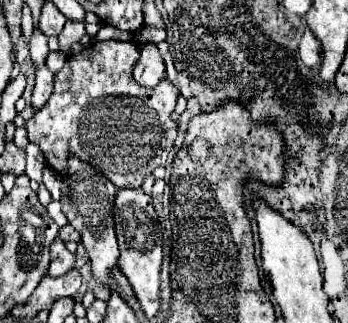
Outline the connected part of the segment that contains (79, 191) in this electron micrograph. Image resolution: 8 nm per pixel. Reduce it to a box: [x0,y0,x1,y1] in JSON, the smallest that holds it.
[60,155,120,281]

